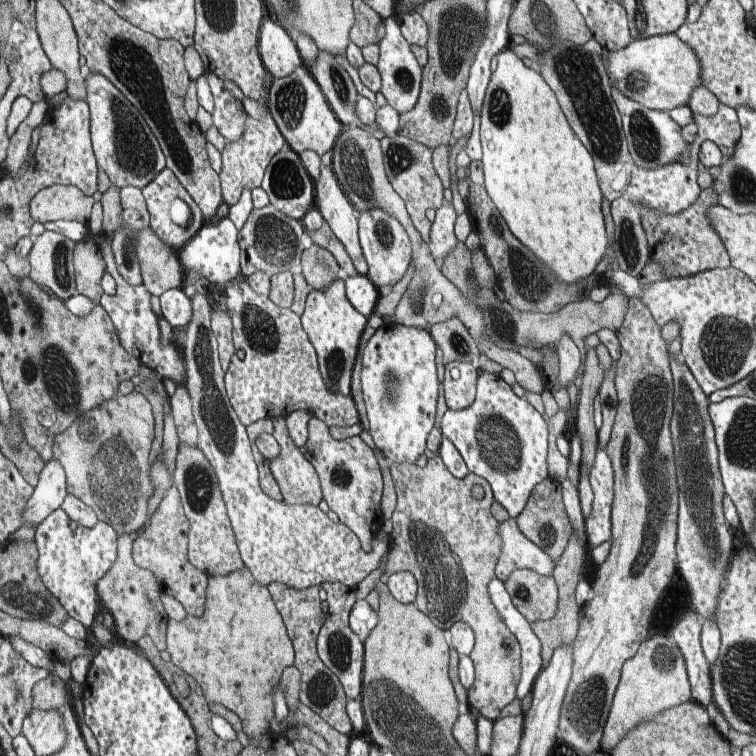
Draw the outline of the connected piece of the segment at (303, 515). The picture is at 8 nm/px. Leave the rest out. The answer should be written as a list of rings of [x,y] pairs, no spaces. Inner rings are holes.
[[[196,293],[191,298],[192,320],[186,324],[186,336],[181,345],[185,365],[185,386],[190,395],[198,430],[197,446],[216,474],[220,494],[245,567],[250,570],[254,580],[262,586],[268,587],[272,582],[280,582],[290,588],[304,590],[312,586],[320,586],[324,582],[338,582],[355,589],[364,578],[378,568],[384,556],[389,554],[387,538],[381,534],[379,538],[372,538],[372,542],[364,547],[349,527],[344,526],[342,522],[332,522],[320,508],[312,505],[289,504],[283,500],[270,498],[262,491],[246,427],[238,418],[225,390],[225,371],[221,368],[217,340],[211,330],[213,310],[207,297]]]

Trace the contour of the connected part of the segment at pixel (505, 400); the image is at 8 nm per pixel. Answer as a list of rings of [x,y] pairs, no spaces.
[[[481,372],[474,402],[463,410],[447,409],[438,428],[456,446],[470,473],[490,484],[493,498],[511,518],[525,510],[533,491],[548,476],[548,426],[540,412],[518,398],[501,376]]]

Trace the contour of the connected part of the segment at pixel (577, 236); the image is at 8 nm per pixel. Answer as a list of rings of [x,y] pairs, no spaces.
[[[506,49],[497,56],[496,70],[492,72],[488,89],[486,90],[486,96],[484,96],[484,102],[482,105],[481,114],[482,123],[480,124],[480,142],[482,143],[482,170],[484,174],[484,184],[486,186],[486,192],[498,212],[504,216],[508,228],[512,230],[512,234],[532,250],[532,254],[544,262],[558,278],[558,282],[566,284],[567,287],[574,288],[576,284],[582,283],[589,279],[596,270],[606,248],[608,248],[608,236],[606,236],[606,230],[604,230],[604,218],[602,218],[602,210],[600,210],[600,204],[602,204],[602,194],[600,194],[600,186],[598,186],[598,178],[596,178],[596,172],[594,172],[594,160],[590,155],[590,152],[585,148],[585,144],[578,139],[577,134],[570,126],[569,120],[566,118],[565,112],[562,110],[561,104],[558,102],[557,94],[554,94],[553,88],[546,83],[545,78],[542,78],[540,72],[528,68],[514,52],[510,49]]]

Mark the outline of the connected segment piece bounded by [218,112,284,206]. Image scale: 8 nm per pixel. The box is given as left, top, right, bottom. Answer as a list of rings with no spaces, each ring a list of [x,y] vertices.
[[[266,112],[264,118],[252,118],[247,115],[246,128],[244,128],[242,138],[236,142],[226,140],[226,144],[224,144],[226,148],[220,152],[222,168],[218,172],[222,182],[222,196],[224,196],[226,204],[237,205],[246,188],[252,190],[261,187],[266,166],[270,164],[272,156],[276,156],[280,152],[280,148],[284,146],[282,136],[270,112]]]

